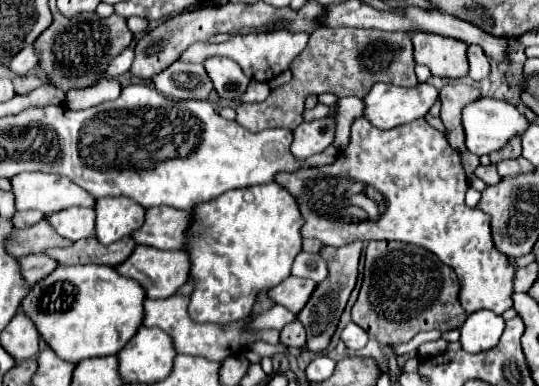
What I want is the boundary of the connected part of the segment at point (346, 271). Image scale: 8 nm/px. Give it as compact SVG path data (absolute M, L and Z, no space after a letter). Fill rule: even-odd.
M353 241L351 245L343 245L339 249L335 247L323 247L319 251L319 255L325 259L327 263L327 277L317 283L315 293L311 295L311 299L307 301L307 305L301 309L299 313L299 321L303 323L305 331L307 331L307 347L313 353L321 353L325 351L325 347L329 345L331 335L335 333L335 327L339 323L339 317L349 301L351 291L355 289L355 281L357 281L357 267L359 267L359 257L361 257L361 249L363 249L363 241Z

